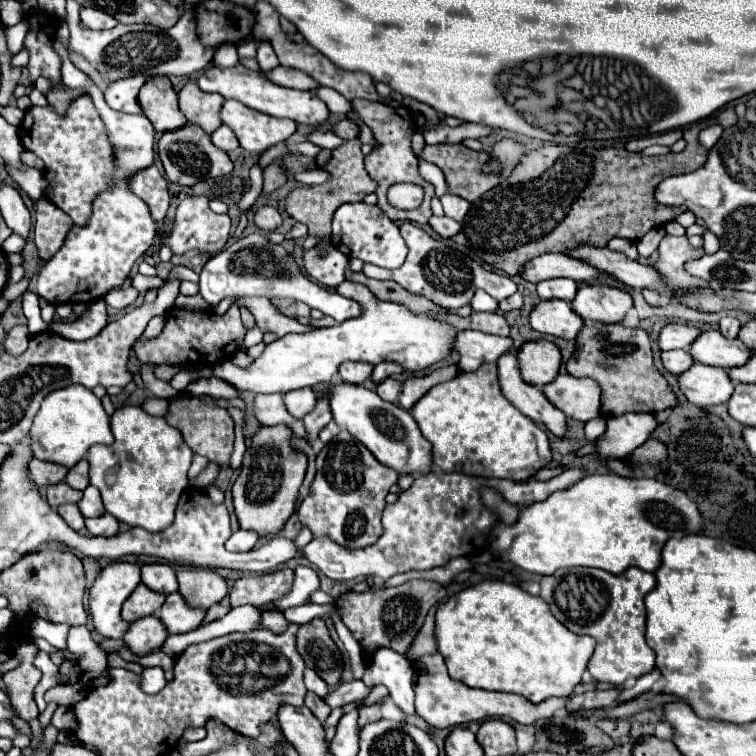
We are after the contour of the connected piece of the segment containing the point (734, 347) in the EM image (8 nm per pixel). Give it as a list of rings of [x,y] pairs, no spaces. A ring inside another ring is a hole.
[[[703,331],[689,351],[699,363],[725,369],[745,365],[751,357],[751,349],[743,341],[727,339],[721,335],[721,331]]]

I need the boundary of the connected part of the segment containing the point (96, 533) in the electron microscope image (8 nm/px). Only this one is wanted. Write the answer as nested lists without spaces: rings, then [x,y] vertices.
[[[105,513],[101,517],[87,519],[85,525],[93,537],[113,537],[113,535],[117,535],[117,529],[119,529],[119,521],[109,513]]]

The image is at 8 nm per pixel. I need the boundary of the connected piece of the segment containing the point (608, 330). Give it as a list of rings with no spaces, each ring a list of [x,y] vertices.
[[[593,323],[585,325],[575,341],[575,353],[565,367],[573,377],[591,377],[601,385],[603,415],[623,415],[629,411],[659,413],[677,405],[673,389],[653,365],[651,341],[643,329],[631,329],[623,323]]]

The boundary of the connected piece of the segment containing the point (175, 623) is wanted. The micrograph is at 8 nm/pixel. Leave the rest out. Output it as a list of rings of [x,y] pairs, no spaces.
[[[175,591],[167,595],[167,601],[159,609],[157,617],[163,621],[169,633],[189,633],[201,625],[205,613],[207,611],[203,607],[189,607],[185,599]]]

